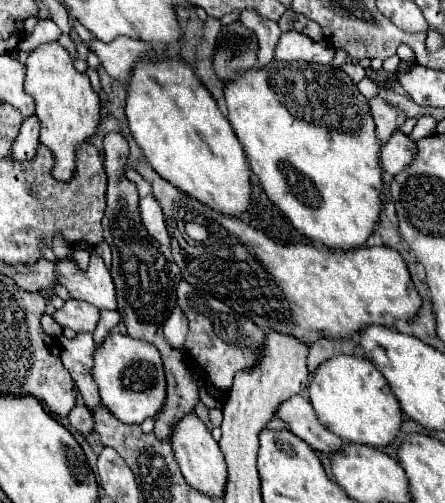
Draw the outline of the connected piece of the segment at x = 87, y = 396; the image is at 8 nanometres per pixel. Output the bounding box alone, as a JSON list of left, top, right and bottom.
[59,334,101,410]

